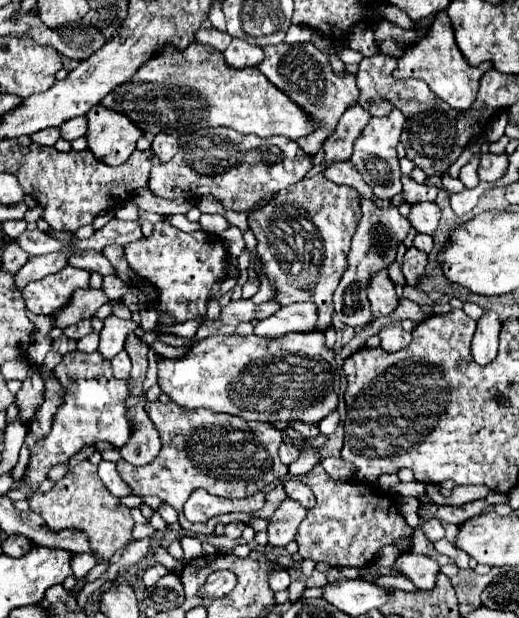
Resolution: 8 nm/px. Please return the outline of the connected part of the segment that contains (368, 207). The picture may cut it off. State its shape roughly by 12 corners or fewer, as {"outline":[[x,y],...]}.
{"outline":[[363,200],[335,314],[353,328],[371,320],[371,274],[395,262],[413,228],[393,204]]}

